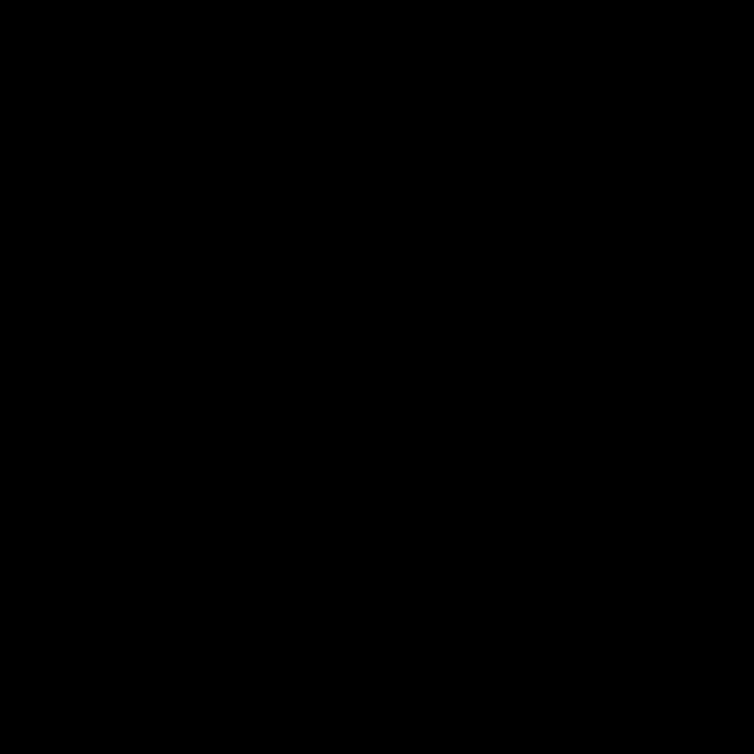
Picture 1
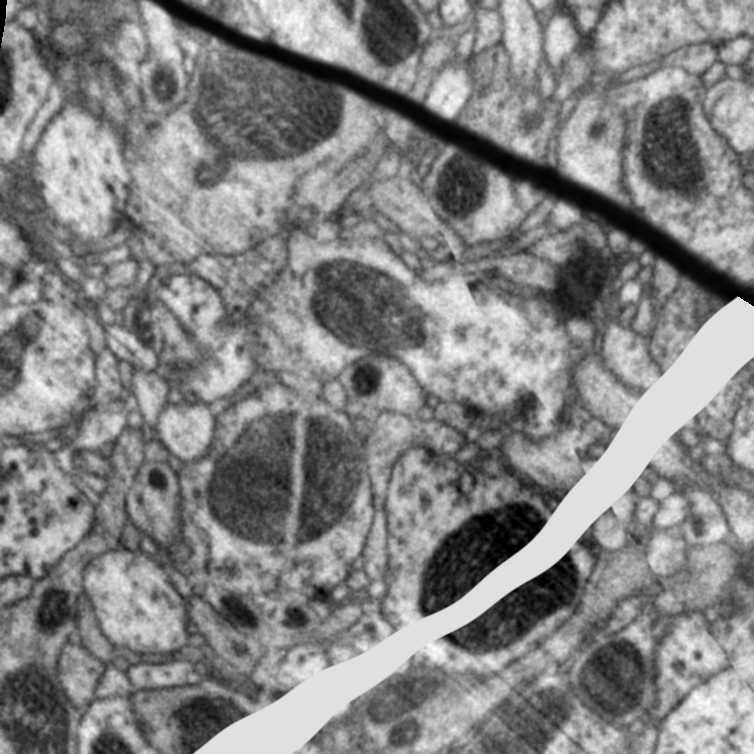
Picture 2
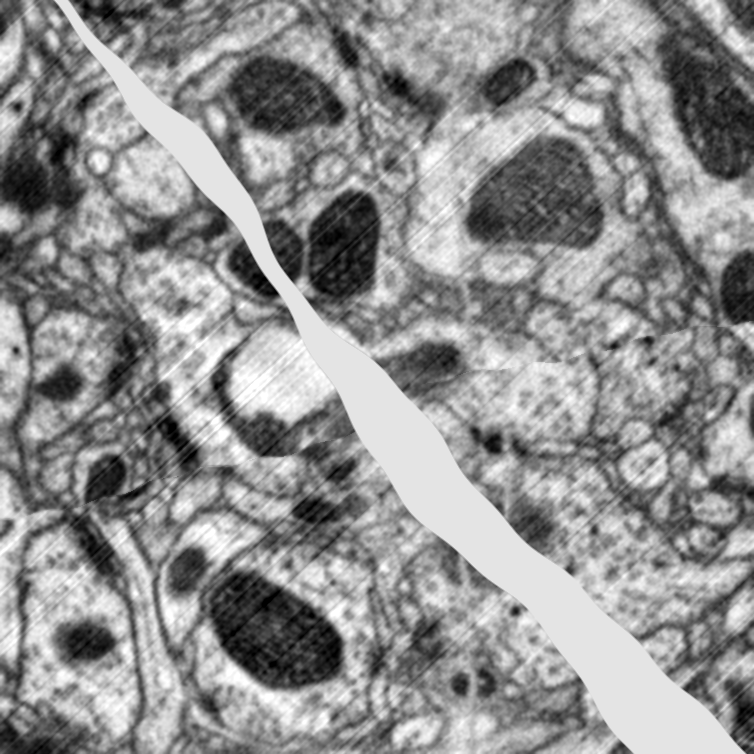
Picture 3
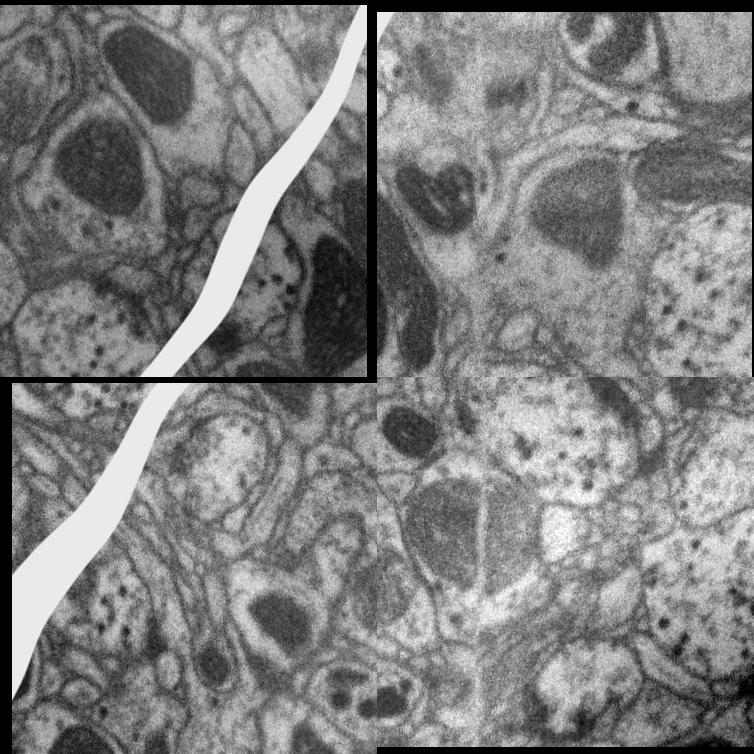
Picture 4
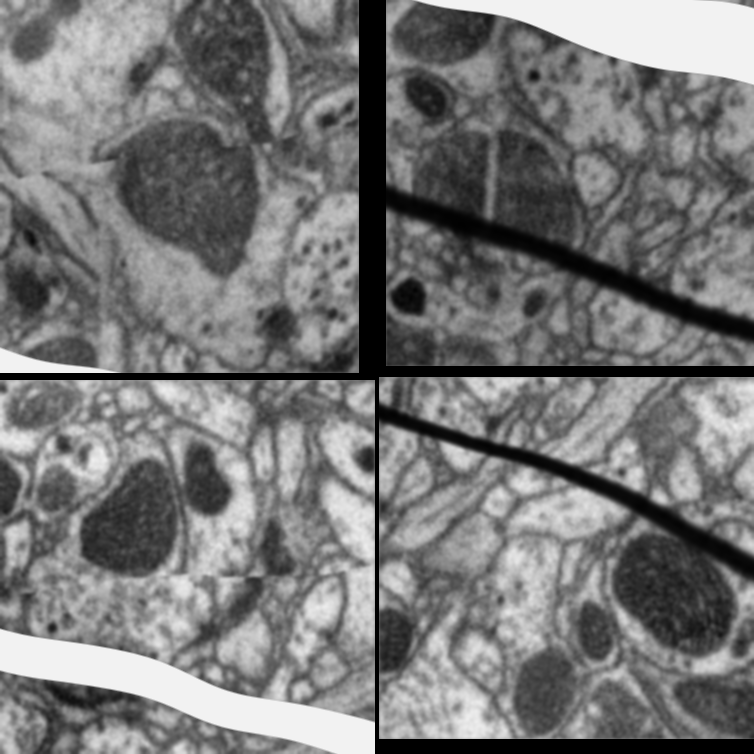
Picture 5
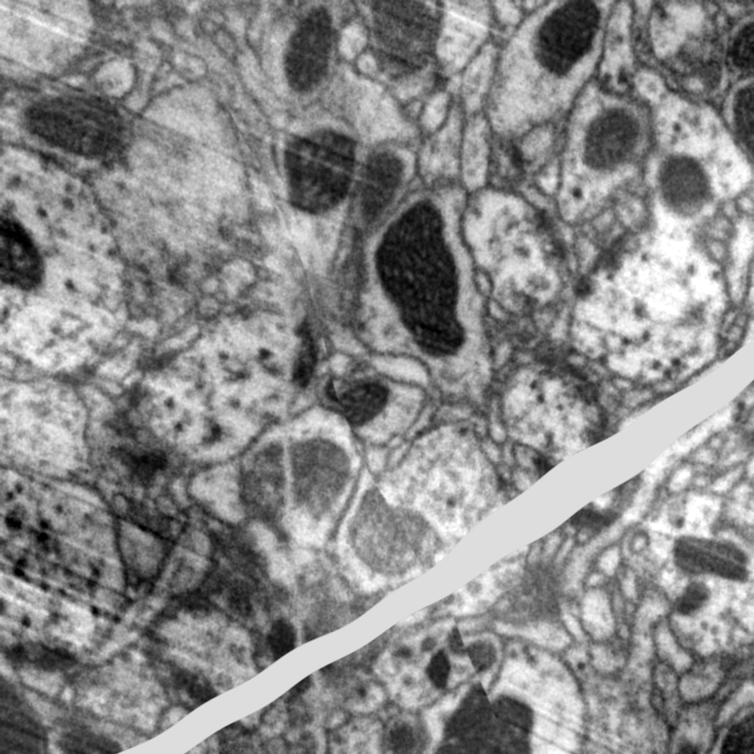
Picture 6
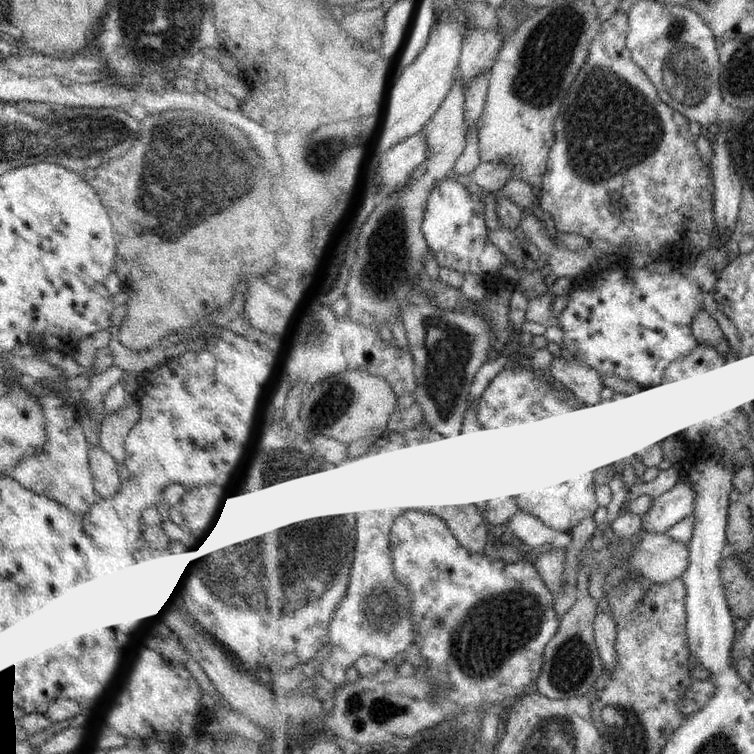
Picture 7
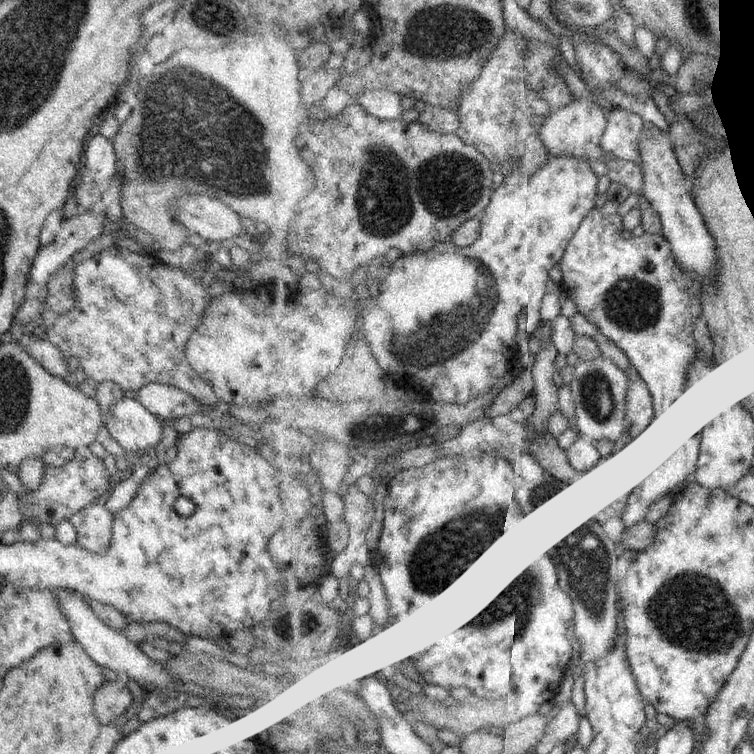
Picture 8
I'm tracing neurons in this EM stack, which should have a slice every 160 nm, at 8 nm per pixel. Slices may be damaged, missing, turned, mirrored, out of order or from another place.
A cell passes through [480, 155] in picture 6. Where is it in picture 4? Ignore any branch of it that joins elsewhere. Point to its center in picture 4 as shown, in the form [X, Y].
[240, 156]

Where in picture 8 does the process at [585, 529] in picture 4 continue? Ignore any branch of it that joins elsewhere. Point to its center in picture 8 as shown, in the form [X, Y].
[126, 424]

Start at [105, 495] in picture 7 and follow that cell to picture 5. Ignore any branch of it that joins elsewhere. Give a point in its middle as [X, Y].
[684, 139]

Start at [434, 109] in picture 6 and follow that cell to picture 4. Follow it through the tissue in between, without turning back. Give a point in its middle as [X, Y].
[321, 178]

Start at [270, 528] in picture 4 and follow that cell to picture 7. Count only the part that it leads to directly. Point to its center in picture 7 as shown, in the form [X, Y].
[551, 565]

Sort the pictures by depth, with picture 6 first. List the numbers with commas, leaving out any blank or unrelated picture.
6, 4, 7, 5, 2, 3, 8

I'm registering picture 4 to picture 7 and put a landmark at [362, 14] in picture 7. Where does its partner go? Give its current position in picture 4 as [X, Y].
[410, 32]

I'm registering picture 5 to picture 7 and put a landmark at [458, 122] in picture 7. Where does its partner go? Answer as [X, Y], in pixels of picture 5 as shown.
[282, 529]

